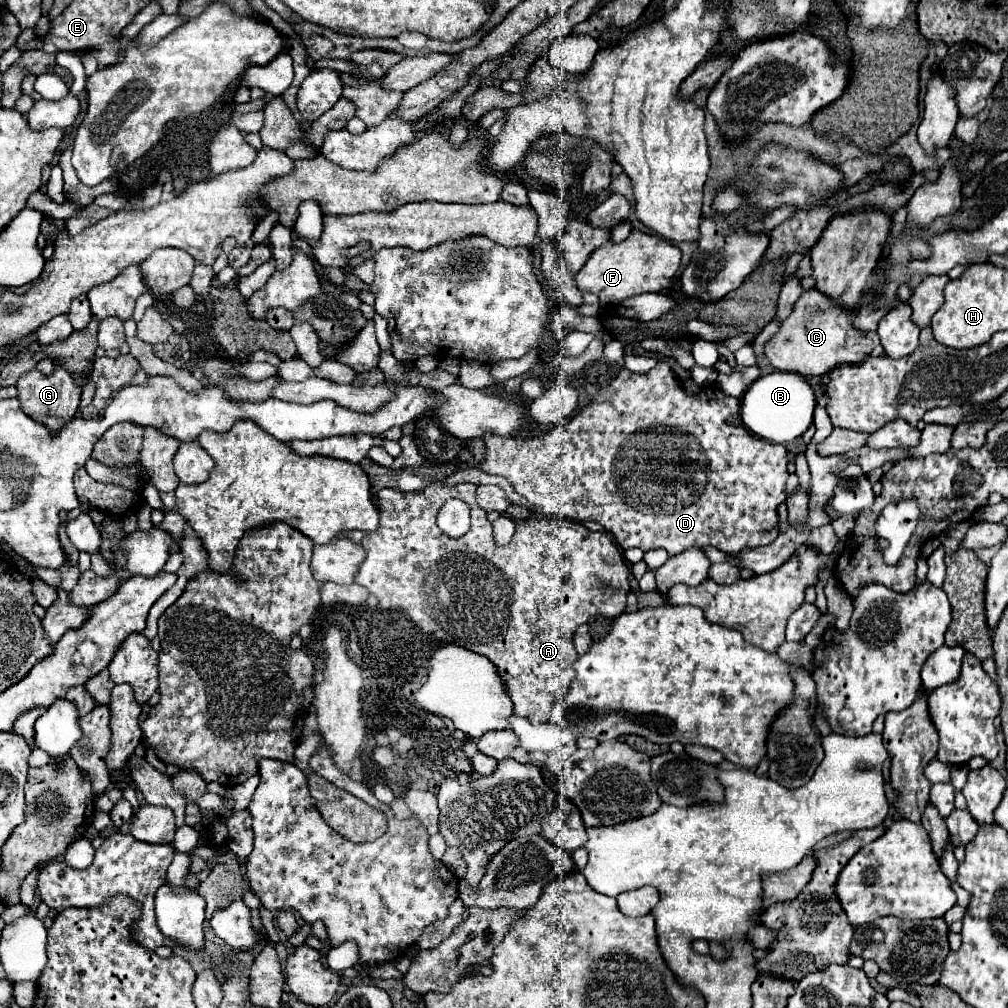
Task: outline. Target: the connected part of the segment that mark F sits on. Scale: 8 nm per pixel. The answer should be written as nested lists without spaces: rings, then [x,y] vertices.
[[[632,231],[622,243],[606,241],[600,245],[586,261],[586,265],[576,275],[576,285],[580,291],[592,291],[602,303],[620,303],[644,293],[660,293],[670,285],[670,279],[680,267],[682,251],[658,237],[642,231]]]

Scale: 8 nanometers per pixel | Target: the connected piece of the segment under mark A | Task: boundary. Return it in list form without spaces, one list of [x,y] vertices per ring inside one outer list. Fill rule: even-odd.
[[[444,479],[432,481],[416,493],[384,487],[378,493],[380,527],[362,539],[366,559],[358,569],[356,583],[376,595],[380,607],[385,609],[382,611],[398,611],[408,617],[406,631],[410,631],[410,639],[414,639],[414,627],[418,627],[428,639],[438,643],[436,649],[448,645],[444,643],[454,643],[488,657],[514,703],[514,713],[532,723],[544,723],[548,721],[552,703],[568,693],[574,679],[572,663],[578,653],[572,645],[572,633],[594,615],[614,619],[624,613],[626,597],[630,595],[630,569],[608,533],[590,531],[578,521],[558,517],[516,521],[512,541],[506,547],[496,547],[490,537],[492,525],[484,509],[476,505],[476,490],[474,483],[448,487]],[[450,497],[458,497],[470,505],[472,525],[460,539],[446,537],[436,525],[436,513]]]

